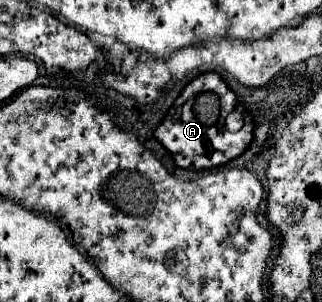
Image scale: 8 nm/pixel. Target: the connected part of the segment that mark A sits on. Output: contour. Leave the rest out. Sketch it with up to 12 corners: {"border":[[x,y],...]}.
{"border":[[217,72],[191,80],[155,130],[179,168],[215,168],[253,140]]}

